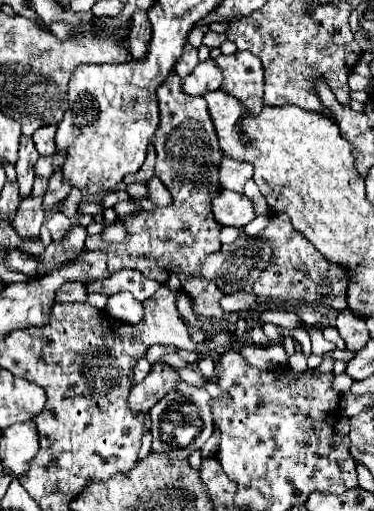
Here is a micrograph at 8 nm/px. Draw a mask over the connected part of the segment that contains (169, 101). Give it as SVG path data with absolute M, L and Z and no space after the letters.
M173 71L165 83L157 89L159 99L159 129L153 137L153 147L157 151L157 177L165 183L173 195L173 205L157 207L153 213L143 211L135 217L123 217L127 227L127 239L119 245L103 243L101 235L89 235L85 241L85 251L103 251L109 259L107 277L119 269L137 269L145 277L157 279L175 293L187 293L195 303L195 313L211 321L223 321L225 311L219 307L223 291L207 281L199 273L199 263L217 249L217 239L221 225L213 221L211 199L217 195L219 171L217 163L223 159L219 149L217 133L213 129L207 105L203 97L185 95L181 89L181 77Z

